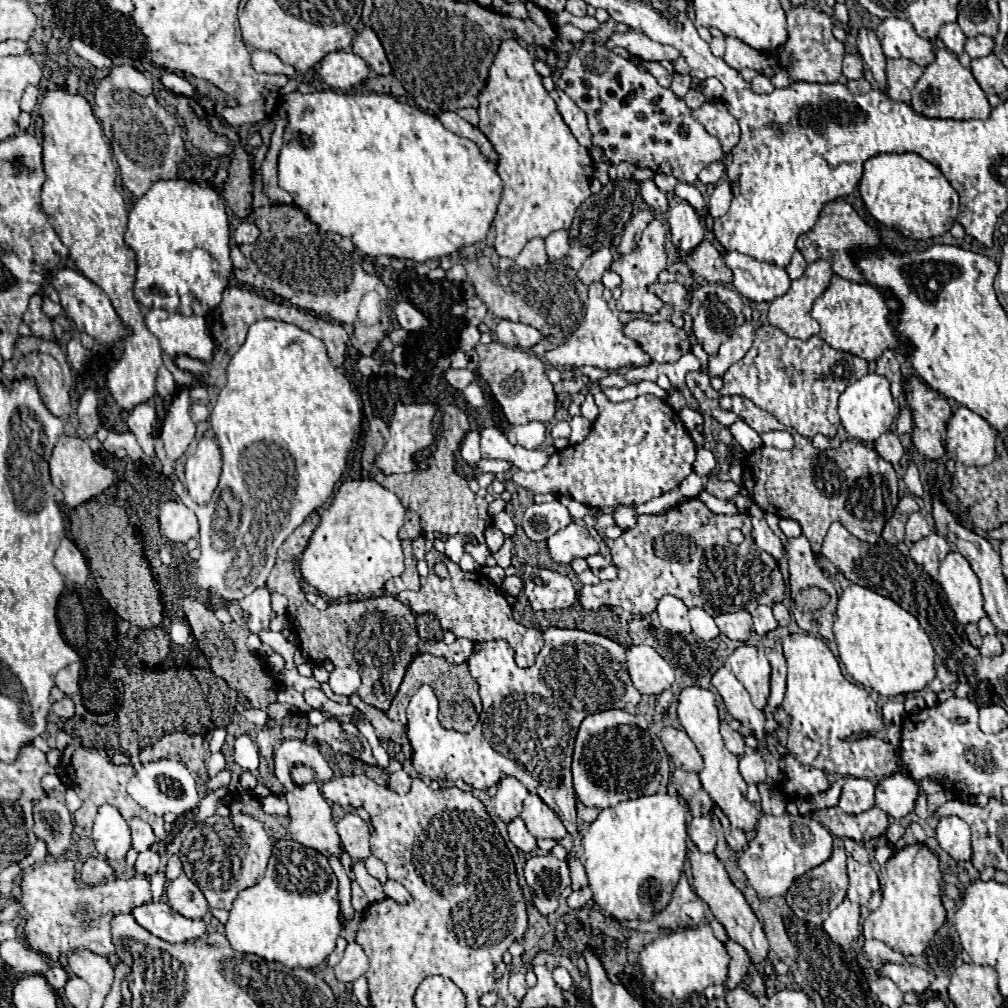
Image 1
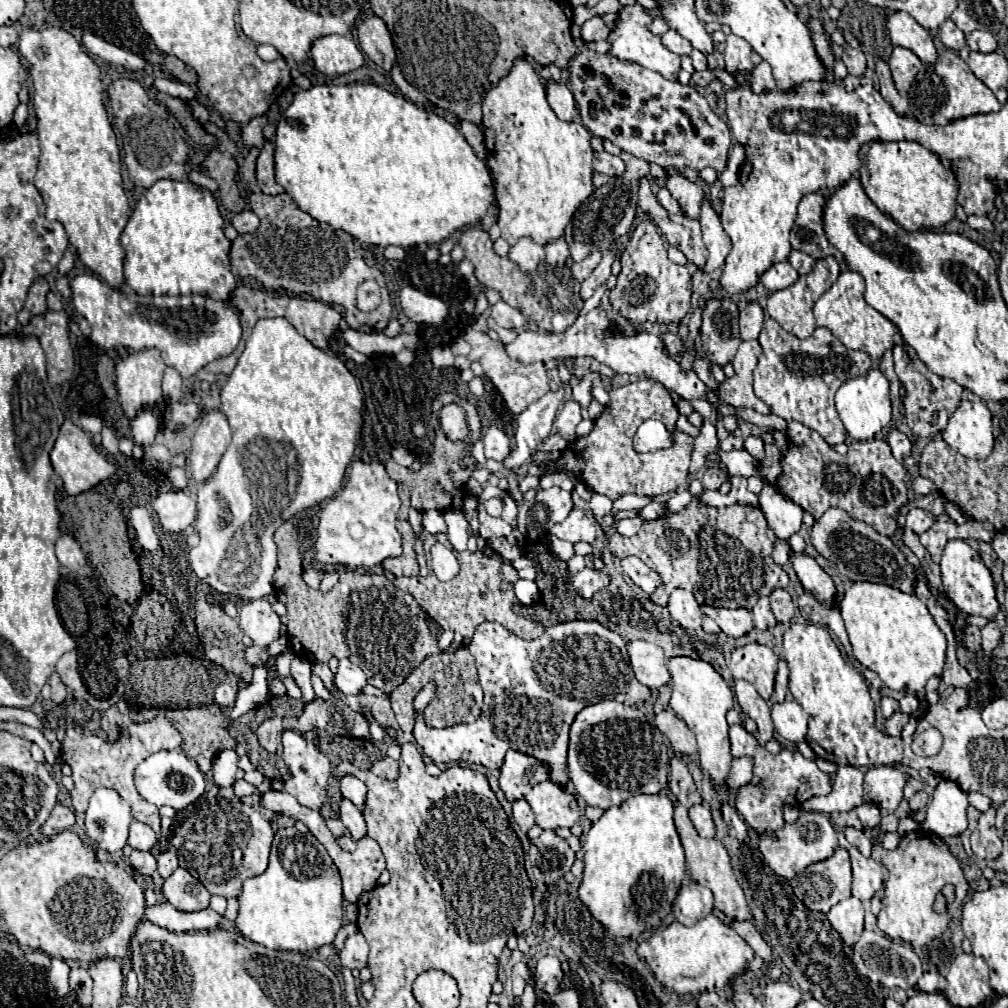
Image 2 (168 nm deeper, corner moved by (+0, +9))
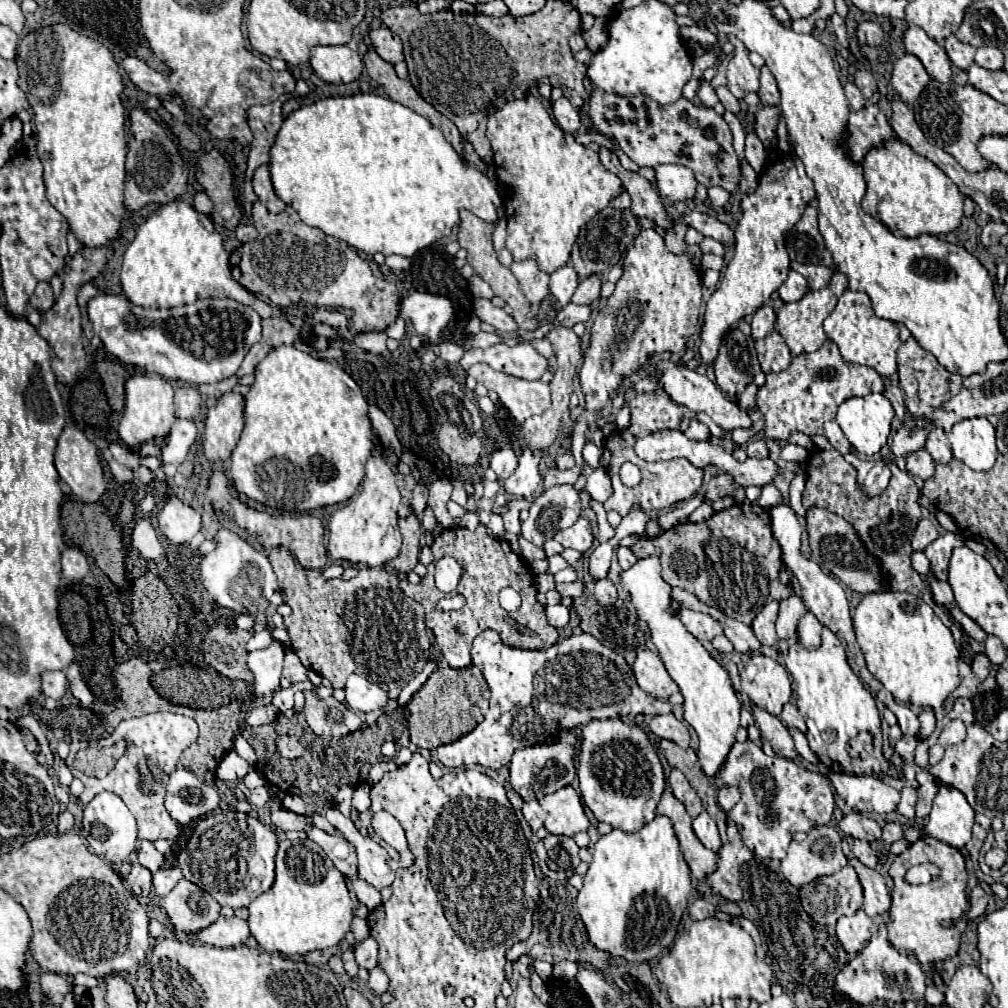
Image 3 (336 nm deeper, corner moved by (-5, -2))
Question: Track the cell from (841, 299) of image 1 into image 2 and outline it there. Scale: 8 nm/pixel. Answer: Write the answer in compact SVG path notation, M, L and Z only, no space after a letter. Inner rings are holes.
M844 270L832 284L832 288L814 304L814 318L818 326L828 328L846 348L864 350L870 354L872 360L880 358L884 350L894 346L892 338L898 332L898 328L886 316L882 316L878 310L866 304L864 278L852 270Z

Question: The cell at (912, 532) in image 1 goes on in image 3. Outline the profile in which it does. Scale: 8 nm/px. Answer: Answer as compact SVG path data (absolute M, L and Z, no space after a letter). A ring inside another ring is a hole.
M921 519L917 529L915 529L915 535L913 535L913 549L915 551L923 551L929 543L933 543L935 539L939 537L939 531L937 527L929 521L929 519Z

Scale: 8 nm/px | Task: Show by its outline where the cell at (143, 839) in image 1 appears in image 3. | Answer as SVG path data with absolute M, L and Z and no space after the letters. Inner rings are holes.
M139 841L139 863L147 867L151 873L155 873L163 865L165 857L155 849L151 841Z

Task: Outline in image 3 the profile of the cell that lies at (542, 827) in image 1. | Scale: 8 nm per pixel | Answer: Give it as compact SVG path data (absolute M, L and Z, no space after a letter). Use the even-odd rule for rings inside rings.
M563 787L543 797L545 829L553 835L573 837L579 831L587 831L589 819L583 811L581 795L573 787Z

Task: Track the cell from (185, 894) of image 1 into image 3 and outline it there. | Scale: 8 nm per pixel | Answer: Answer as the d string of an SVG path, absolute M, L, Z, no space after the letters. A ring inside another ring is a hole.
M181 879L173 891L163 897L163 909L175 931L193 935L217 921L221 905L195 883Z

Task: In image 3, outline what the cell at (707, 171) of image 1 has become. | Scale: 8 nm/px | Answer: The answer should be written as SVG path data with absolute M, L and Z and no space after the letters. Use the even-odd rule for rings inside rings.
M711 187L709 189L709 201L715 207L723 207L729 201L729 193L723 187Z

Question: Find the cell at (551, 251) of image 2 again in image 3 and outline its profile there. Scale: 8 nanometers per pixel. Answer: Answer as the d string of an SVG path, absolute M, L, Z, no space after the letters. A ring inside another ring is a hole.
M567 263L565 267L561 267L555 273L551 273L549 295L551 295L555 311L563 309L571 301L577 285L579 285L579 275L575 273L575 269L573 269L571 263Z

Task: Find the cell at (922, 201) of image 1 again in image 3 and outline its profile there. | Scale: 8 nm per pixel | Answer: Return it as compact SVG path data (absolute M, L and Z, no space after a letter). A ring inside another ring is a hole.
M899 139L883 141L867 151L863 159L867 193L861 199L865 213L881 221L897 237L917 237L923 233L943 235L961 225L963 195L957 185L927 157L917 155Z

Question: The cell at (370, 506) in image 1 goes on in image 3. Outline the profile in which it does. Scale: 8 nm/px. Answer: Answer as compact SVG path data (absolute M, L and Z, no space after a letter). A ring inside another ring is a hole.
M371 457L359 491L329 519L329 555L333 559L363 563L367 567L383 567L387 561L397 557L401 549L401 533L397 527L399 501L401 495L393 471L381 457Z

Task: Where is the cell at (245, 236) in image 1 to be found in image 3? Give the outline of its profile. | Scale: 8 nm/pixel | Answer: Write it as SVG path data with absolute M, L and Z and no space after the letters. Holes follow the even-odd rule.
M239 225L237 227L237 239L241 243L247 243L247 241L253 241L257 237L257 229L253 225Z

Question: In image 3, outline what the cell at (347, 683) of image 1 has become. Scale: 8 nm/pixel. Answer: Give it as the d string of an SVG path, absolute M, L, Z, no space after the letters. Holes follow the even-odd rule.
M351 675L347 679L347 685L345 685L345 693L347 693L347 705L355 711L363 711L363 713L369 713L369 711L375 711L375 709L381 709L387 705L389 697L387 693L375 685L375 683L369 683L367 679L359 677L359 675Z

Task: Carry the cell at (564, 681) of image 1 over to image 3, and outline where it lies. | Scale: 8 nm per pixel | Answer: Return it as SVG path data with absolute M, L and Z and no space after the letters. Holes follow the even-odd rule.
M489 629L473 641L471 657L473 665L483 673L489 685L491 707L485 719L471 733L433 751L435 759L445 767L481 765L501 769L511 761L517 747L549 741L549 737L557 733L559 725L573 729L595 717L625 719L637 713L659 715L673 711L669 701L655 699L641 691L625 659L587 633L571 635L545 651L523 651L505 647L499 635Z

